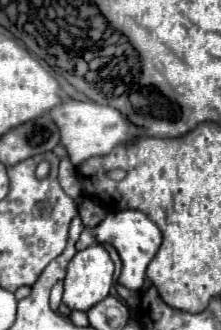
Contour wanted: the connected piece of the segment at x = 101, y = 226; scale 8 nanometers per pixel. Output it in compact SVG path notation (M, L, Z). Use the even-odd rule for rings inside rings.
M126 209L126 211L108 213L96 227L84 227L78 245L94 245L94 243L110 243L118 251L122 259L122 271L120 271L118 283L128 289L138 291L144 285L146 267L162 243L162 233L156 227L156 223L150 221L142 211Z

